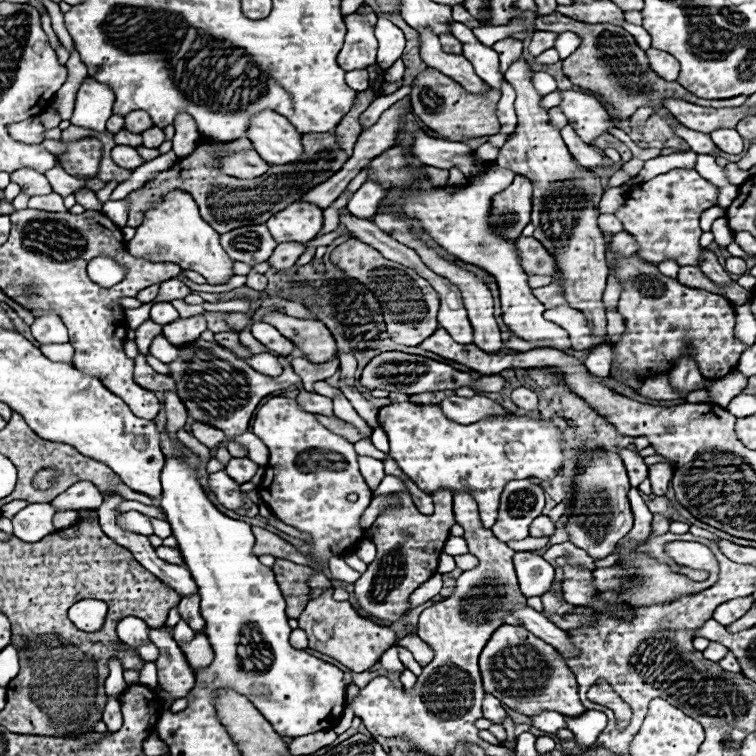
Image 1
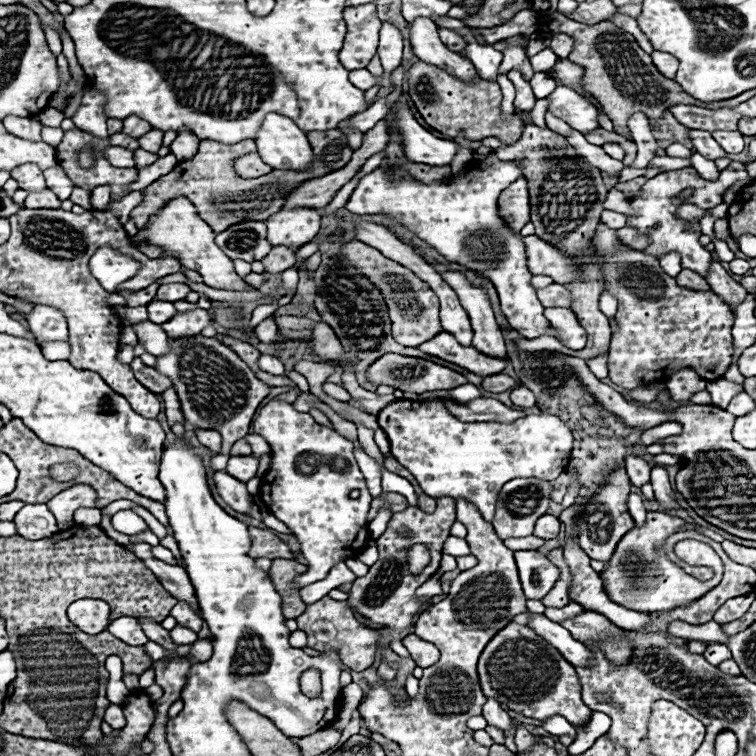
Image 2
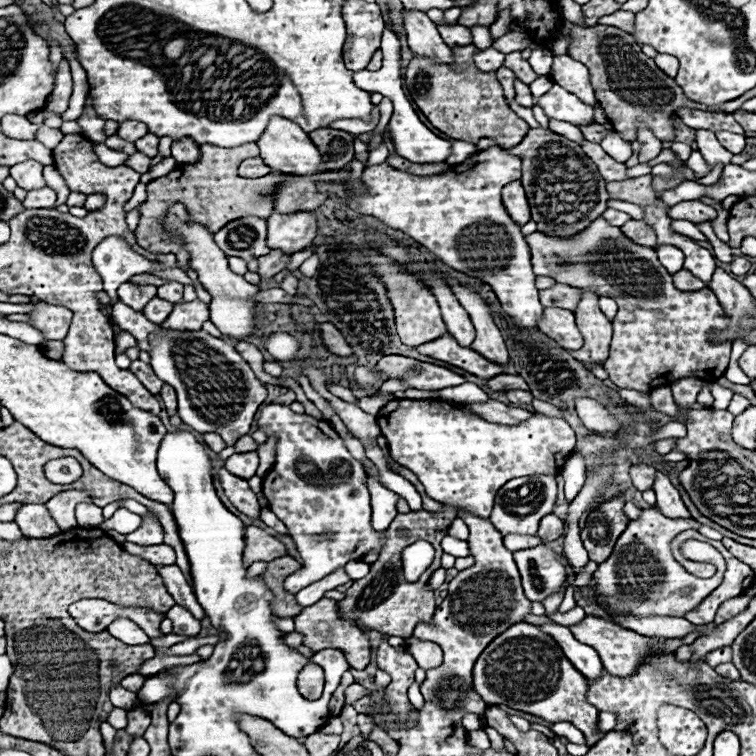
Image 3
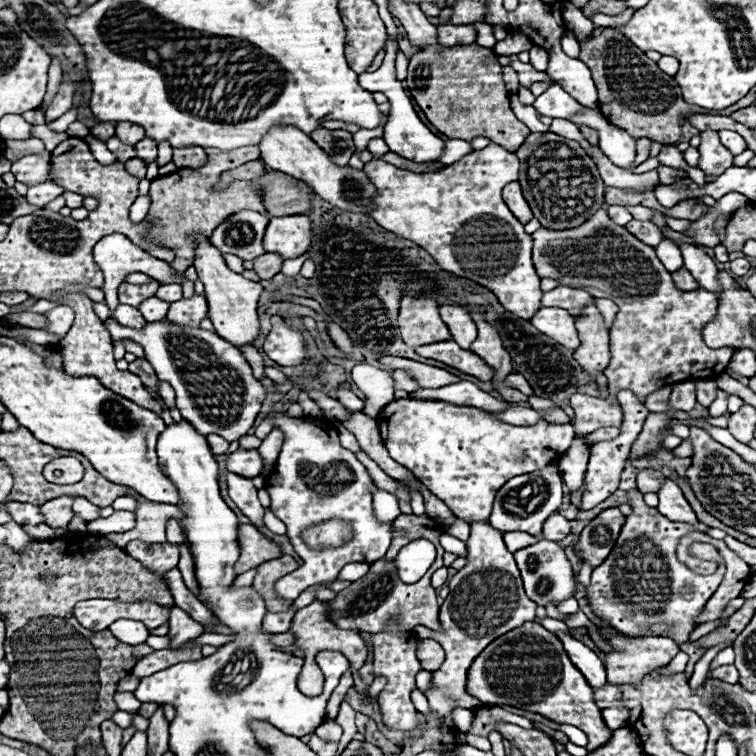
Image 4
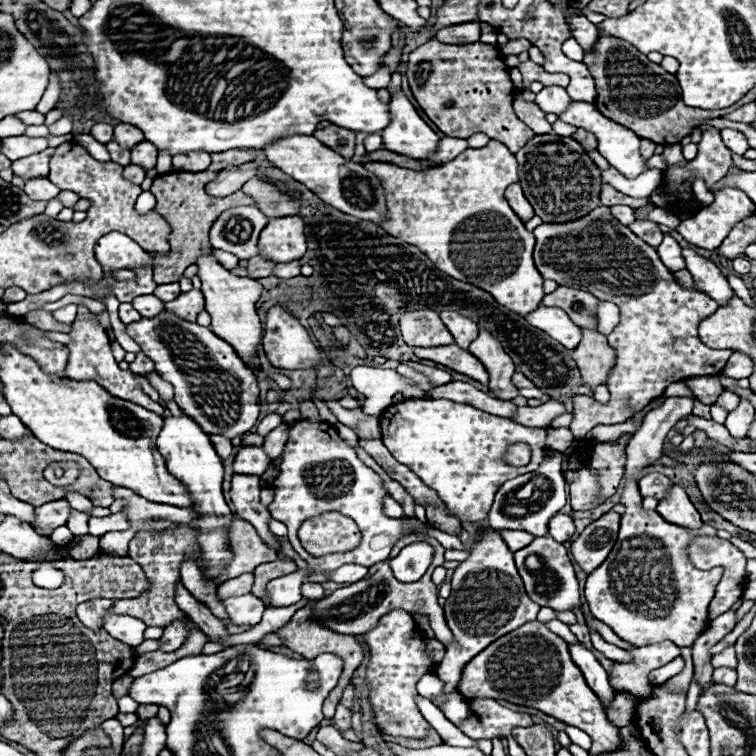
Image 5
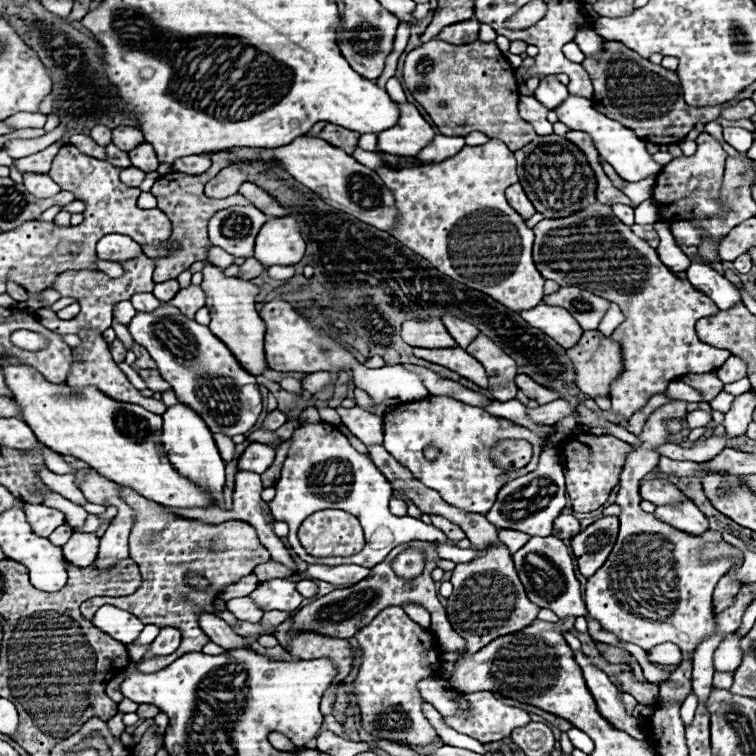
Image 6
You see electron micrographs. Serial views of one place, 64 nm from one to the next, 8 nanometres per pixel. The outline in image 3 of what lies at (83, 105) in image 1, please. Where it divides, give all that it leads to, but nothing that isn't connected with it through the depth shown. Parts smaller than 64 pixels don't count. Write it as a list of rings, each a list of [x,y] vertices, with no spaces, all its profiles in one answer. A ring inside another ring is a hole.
[[[90,98],[86,100],[84,112],[82,112],[76,121],[88,140],[92,140],[92,142],[104,142],[106,140],[106,136],[102,136],[102,124],[104,124],[104,120],[98,120],[98,116],[96,116],[96,112],[92,108],[92,100]]]

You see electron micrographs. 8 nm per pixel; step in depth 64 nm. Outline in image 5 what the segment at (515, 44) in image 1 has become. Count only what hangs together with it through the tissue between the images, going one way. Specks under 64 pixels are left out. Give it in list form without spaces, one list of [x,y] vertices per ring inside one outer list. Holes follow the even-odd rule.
[[[532,60],[520,62],[518,68],[520,68],[520,72],[522,72],[524,86],[528,86],[530,82],[542,82],[544,86],[546,86],[546,84],[558,84],[558,86],[566,88],[569,84],[569,77],[567,75],[542,72],[542,68],[540,68],[538,64],[534,64]]]

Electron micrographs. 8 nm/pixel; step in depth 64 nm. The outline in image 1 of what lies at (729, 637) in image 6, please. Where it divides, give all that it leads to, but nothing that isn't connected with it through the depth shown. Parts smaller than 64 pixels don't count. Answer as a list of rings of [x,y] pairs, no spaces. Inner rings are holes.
[[[710,642],[708,647],[702,652],[704,657],[708,660],[719,662],[722,658],[724,658],[728,649],[718,642]]]

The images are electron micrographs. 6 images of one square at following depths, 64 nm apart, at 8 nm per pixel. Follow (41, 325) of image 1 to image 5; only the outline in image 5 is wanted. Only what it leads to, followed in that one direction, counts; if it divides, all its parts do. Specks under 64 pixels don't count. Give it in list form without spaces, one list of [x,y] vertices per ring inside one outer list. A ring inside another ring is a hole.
[[[68,304],[68,306],[60,308],[60,310],[56,310],[56,312],[54,312],[54,318],[56,318],[58,322],[72,324],[72,322],[76,320],[76,314],[78,314],[78,306],[76,306],[76,304]]]

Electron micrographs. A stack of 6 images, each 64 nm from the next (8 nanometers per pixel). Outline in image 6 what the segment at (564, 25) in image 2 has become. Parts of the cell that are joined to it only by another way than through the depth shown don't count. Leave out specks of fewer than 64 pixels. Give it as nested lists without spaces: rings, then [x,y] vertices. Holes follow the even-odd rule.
[[[612,40],[604,42],[604,54],[600,60],[586,58],[582,66],[590,74],[590,80],[594,84],[594,108],[600,114],[634,130],[638,138],[654,144],[678,144],[700,120],[716,120],[722,108],[688,106],[682,98],[678,72],[652,64],[646,58],[640,58],[636,52],[630,52],[630,48],[626,48],[624,44]]]

